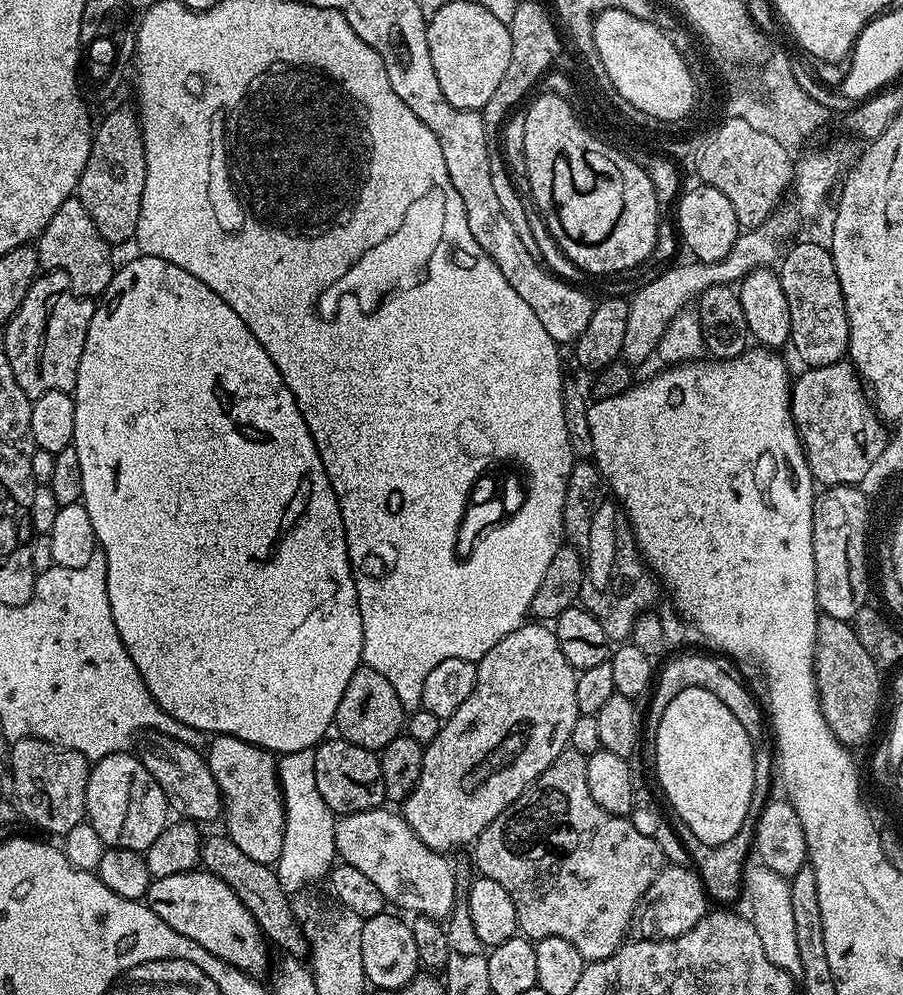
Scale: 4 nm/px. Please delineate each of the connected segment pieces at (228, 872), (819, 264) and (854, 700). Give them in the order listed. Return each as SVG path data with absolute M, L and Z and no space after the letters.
M226 834L212 836L209 840L207 837L203 841L202 864L207 871L222 878L226 886L230 886L230 890L234 890L237 898L252 912L261 932L275 947L277 944L283 949L283 953L297 958L309 955L308 940L304 937L301 921L297 920L289 893L284 891L282 882L278 882L273 865L254 862L254 858L242 854L242 850L238 850L238 846L234 846L234 842Z
M812 240L795 244L783 253L778 267L782 294L790 305L791 347L796 347L801 365L817 368L839 364L848 355L848 315L834 258L825 245L823 248Z
M821 615L816 622L816 692L820 695L820 712L826 718L830 730L840 739L841 744L873 735L876 711L880 708L881 669L876 667L874 658L866 654L862 642L858 642L855 627L847 620Z

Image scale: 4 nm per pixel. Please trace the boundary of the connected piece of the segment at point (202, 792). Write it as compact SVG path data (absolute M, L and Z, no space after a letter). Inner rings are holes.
M151 730L143 733L144 754L142 761L146 770L153 775L165 794L169 809L176 812L177 817L188 822L201 822L200 820L219 821L222 816L222 797L218 782L214 782L214 774L210 774L205 753L191 748L181 740L170 738L161 732Z

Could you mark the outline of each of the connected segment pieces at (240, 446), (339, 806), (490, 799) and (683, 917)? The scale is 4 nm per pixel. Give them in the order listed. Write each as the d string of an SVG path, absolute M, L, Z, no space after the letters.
M141 254L129 265L115 269L109 286L99 297L94 318L90 318L90 330L86 330L86 346L82 350L82 362L78 362L78 378L74 389L74 438L72 447L78 454L78 462L82 466L82 503L86 514L90 514L90 523L94 526L96 543L106 554L106 590L110 598L110 614L114 614L114 626L118 626L118 638L122 638L122 646L130 654L134 666L142 674L150 694L178 722L186 726L196 728L205 734L219 734L242 738L246 742L256 744L260 748L273 754L283 754L294 750L315 749L329 735L336 719L338 702L342 702L342 694L346 694L346 682L361 667L364 658L364 639L362 638L362 614L358 606L358 594L356 593L356 578L352 575L352 563L348 557L346 546L346 530L342 522L342 514L338 506L338 498L330 486L330 478L322 466L322 458L316 449L314 438L302 418L302 414L296 405L294 394L286 386L282 374L278 374L278 366L266 354L262 342L250 334L250 326L206 286L194 274L182 270L182 266L174 266L174 262L166 262L166 258L154 258Z
M328 738L315 749L315 754L314 778L318 781L318 794L322 794L322 802L326 802L337 817L379 808L385 803L382 766L373 749L354 746L349 740Z
M544 622L521 624L478 661L476 685L470 698L441 723L439 734L426 745L418 782L402 801L404 821L426 846L448 854L451 848L471 845L510 802L518 799L564 753L569 747L570 730L574 730L574 722L581 716L574 699L577 675L576 669L566 662L555 631Z
M661 867L660 873L650 882L646 894L640 900L640 906L636 909L634 928L639 939L642 940L673 940L686 930L698 926L698 922L710 910L708 893L704 890L704 884L691 867L668 868Z

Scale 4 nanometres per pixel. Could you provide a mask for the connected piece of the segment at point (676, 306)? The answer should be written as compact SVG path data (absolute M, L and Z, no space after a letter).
M824 148L821 152L807 152L799 157L801 160L795 161L790 198L785 199L766 222L762 222L757 228L741 231L725 260L713 264L691 262L692 264L680 264L677 268L665 267L666 270L661 276L654 277L649 284L642 285L630 296L630 318L626 318L626 338L620 351L625 363L637 366L646 363L650 358L653 359L658 342L666 332L666 326L670 326L673 318L683 308L689 307L701 292L715 284L735 285L755 268L771 265L771 260L775 261L781 255L782 249L793 239L791 236L803 226L804 220L814 219L823 210L824 196L830 195L831 192L833 195L841 179L844 160L832 148Z

